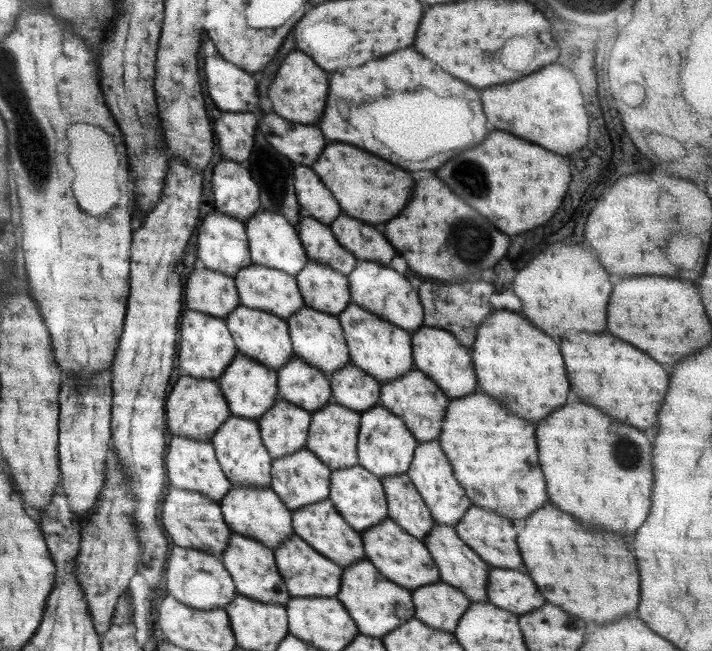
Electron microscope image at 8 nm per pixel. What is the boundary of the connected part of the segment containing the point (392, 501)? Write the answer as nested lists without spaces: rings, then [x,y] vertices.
[[[403,473],[379,478],[387,503],[387,516],[409,536],[423,542],[434,526],[429,509],[409,477]]]

